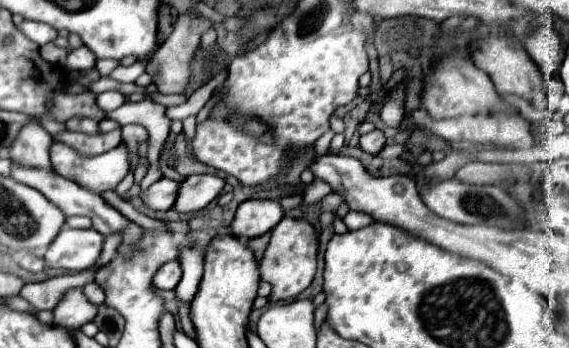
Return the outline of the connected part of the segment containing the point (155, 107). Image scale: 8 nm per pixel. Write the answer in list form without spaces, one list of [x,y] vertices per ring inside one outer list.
[[[151,99],[143,101],[127,101],[119,109],[109,113],[109,119],[117,121],[119,125],[127,123],[137,123],[143,125],[149,131],[149,141],[147,141],[147,159],[149,168],[147,174],[140,183],[142,192],[145,192],[153,183],[162,178],[163,174],[159,168],[159,153],[163,143],[169,137],[171,129],[171,119],[165,115],[165,107],[161,103],[155,103]]]

